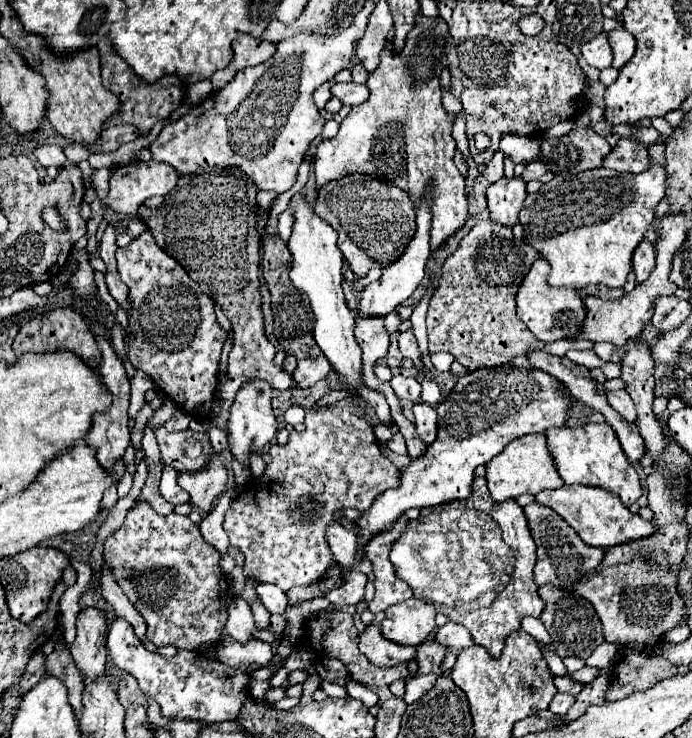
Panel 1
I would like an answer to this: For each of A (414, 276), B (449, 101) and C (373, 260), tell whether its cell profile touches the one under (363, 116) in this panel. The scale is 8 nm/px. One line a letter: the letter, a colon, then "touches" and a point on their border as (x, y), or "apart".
A: touches (430, 218)
B: touches (441, 98)
C: touches (377, 179)

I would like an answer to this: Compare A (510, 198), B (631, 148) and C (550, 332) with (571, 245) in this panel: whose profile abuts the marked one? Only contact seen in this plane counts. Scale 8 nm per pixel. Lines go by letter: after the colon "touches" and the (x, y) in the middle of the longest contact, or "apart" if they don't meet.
A: touches (521, 208)
B: touches (627, 172)
C: touches (548, 273)

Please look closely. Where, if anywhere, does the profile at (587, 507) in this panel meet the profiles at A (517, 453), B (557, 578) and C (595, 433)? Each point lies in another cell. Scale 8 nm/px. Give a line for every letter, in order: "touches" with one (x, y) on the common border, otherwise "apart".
A: touches (549, 488)
B: touches (570, 525)
C: touches (602, 488)

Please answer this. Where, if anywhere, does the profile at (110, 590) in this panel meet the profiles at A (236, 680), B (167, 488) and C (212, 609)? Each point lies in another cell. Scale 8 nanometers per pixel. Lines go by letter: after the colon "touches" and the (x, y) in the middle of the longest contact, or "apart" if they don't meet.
A: touches (131, 626)
B: apart
C: touches (127, 597)

